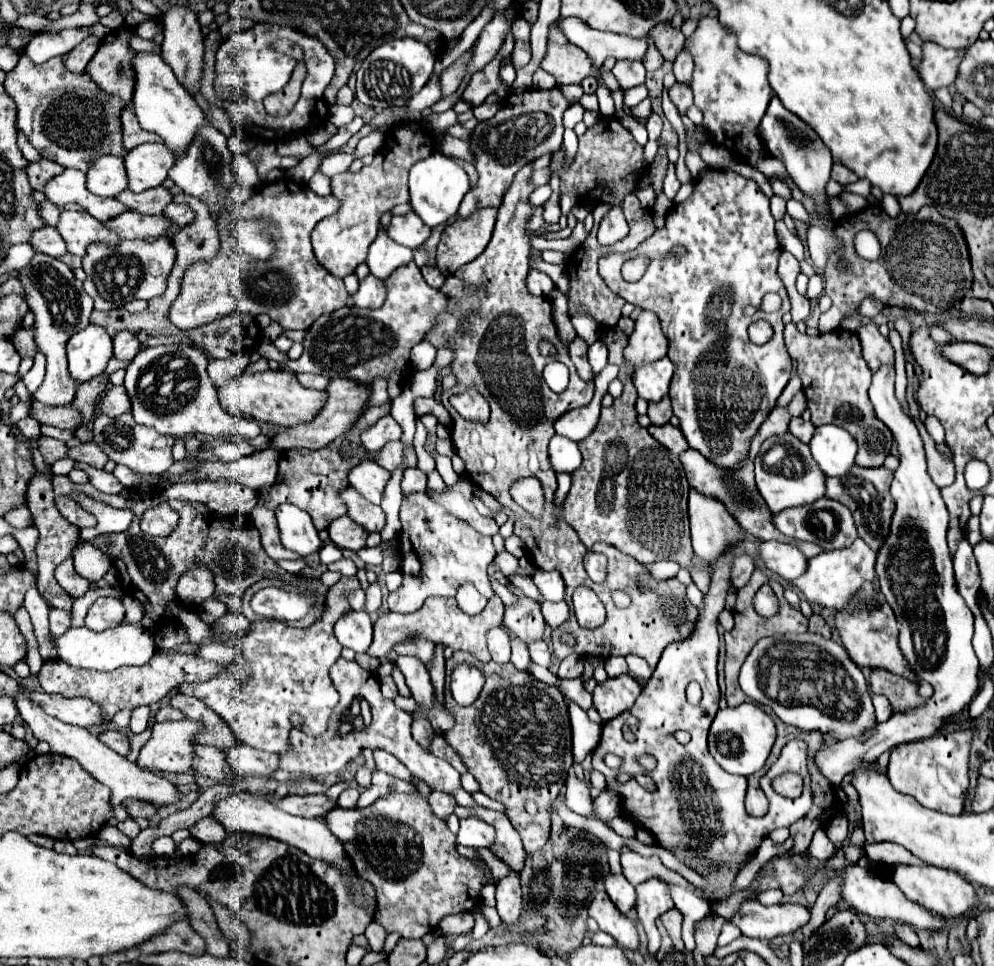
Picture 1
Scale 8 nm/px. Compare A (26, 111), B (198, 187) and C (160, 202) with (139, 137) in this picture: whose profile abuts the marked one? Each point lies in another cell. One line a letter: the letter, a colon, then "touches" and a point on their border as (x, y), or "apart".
A: touches (122, 129)
B: apart
C: apart

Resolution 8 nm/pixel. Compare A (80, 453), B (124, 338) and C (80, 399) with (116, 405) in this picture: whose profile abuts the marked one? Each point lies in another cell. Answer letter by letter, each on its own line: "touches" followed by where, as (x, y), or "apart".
A: apart
B: apart
C: touches (100, 399)

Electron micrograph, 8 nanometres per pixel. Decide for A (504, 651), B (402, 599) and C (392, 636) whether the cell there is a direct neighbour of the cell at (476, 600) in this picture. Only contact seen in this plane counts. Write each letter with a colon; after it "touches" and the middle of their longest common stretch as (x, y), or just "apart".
A: apart
B: touches (474, 586)
C: touches (466, 612)

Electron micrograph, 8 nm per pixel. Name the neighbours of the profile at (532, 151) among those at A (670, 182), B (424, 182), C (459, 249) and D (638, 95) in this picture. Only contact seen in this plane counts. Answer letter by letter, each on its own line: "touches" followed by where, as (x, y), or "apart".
A: apart
B: touches (462, 201)
C: touches (477, 209)
D: apart

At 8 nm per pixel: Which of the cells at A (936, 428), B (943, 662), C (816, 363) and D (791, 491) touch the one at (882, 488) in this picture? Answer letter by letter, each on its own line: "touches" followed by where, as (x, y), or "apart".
A: apart
B: touches (893, 512)
C: touches (869, 467)
D: touches (825, 485)

